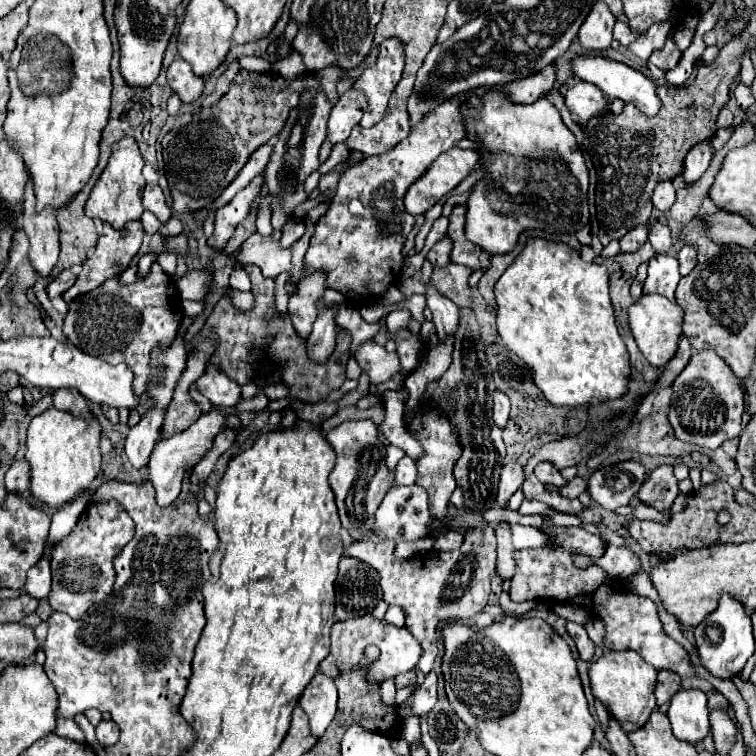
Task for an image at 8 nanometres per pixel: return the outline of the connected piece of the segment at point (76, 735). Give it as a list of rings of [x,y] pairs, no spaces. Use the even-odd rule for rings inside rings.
[[[60,717],[56,721],[56,729],[54,729],[54,735],[60,735],[60,737],[66,737],[66,739],[72,739],[76,743],[84,743],[84,733],[80,731],[80,727],[70,721],[70,719],[64,719]]]

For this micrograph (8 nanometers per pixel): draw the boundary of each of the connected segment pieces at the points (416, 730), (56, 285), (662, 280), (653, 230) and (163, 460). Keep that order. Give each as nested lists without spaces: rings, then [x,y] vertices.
[[[408,717],[402,725],[402,739],[408,743],[418,743],[420,741],[420,721],[418,717]]]
[[[64,269],[64,271],[48,285],[48,295],[50,295],[50,299],[54,299],[54,297],[62,295],[64,291],[68,291],[68,289],[74,285],[74,281],[76,281],[76,277],[72,275],[72,271],[70,271],[70,269]]]
[[[656,255],[648,263],[644,293],[660,293],[670,301],[674,301],[674,291],[678,281],[680,281],[678,259],[674,255]]]
[[[658,221],[648,223],[648,241],[652,243],[656,253],[668,253],[672,249],[670,229]]]
[[[210,409],[208,413],[200,415],[186,431],[172,435],[168,439],[160,439],[156,443],[150,463],[146,467],[150,473],[150,483],[154,483],[154,489],[156,489],[156,503],[160,503],[162,507],[168,507],[170,503],[176,501],[176,497],[180,495],[180,489],[182,489],[182,479],[184,479],[186,467],[202,461],[204,455],[212,449],[214,437],[226,429],[228,429],[226,415],[220,409]]]

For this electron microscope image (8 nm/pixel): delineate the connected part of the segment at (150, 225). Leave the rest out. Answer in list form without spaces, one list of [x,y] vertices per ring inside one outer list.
[[[144,211],[144,213],[142,213],[142,217],[140,217],[140,221],[144,223],[144,231],[146,231],[148,235],[158,233],[158,231],[160,231],[160,227],[162,227],[162,221],[160,221],[152,211]]]

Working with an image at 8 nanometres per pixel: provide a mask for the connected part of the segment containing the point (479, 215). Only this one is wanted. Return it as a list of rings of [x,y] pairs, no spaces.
[[[490,91],[486,97],[468,97],[462,103],[462,115],[466,121],[468,139],[478,141],[486,147],[482,155],[492,161],[486,163],[486,173],[478,181],[468,199],[466,213],[466,237],[470,243],[482,247],[490,255],[510,253],[520,233],[526,229],[542,229],[550,233],[570,233],[574,235],[584,225],[590,223],[588,213],[588,169],[584,157],[578,149],[574,133],[562,123],[558,109],[544,97],[532,105],[508,103],[498,91]]]

